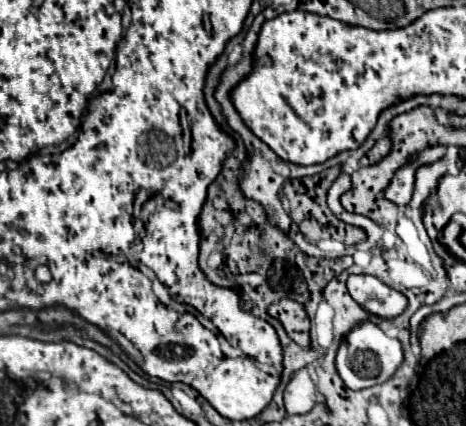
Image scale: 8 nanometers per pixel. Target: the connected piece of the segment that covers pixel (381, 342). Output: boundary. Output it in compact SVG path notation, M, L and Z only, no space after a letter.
M365 319L361 321L361 325L355 325L345 335L345 343L341 343L337 357L335 357L335 367L343 383L349 389L359 391L359 389L367 389L367 387L387 381L395 373L395 369L401 365L401 361L403 361L403 349L401 349L399 339L387 337L373 321Z

